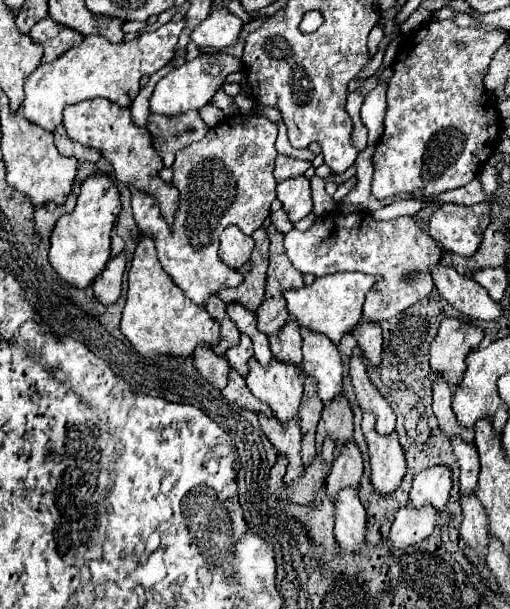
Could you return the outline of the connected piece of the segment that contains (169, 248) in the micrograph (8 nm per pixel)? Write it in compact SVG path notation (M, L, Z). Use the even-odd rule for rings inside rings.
M235 114L225 118L227 122L221 122L219 126L211 128L209 134L201 140L191 144L189 148L177 152L175 164L173 164L173 186L181 194L181 206L175 214L175 224L173 228L167 226L167 222L159 214L157 202L139 190L131 190L133 194L133 214L135 222L141 230L141 234L147 234L153 238L159 262L163 270L171 276L171 280L183 290L183 294L197 306L205 306L207 298L213 296L221 288L235 288L243 282L243 276L239 270L227 266L221 262L217 248L219 248L219 234L225 230L229 224L237 224L242 232L247 235L263 226L263 222L269 218L271 202L275 200L275 178L273 178L273 168L275 168L275 138L277 138L277 124L263 116L243 116Z

